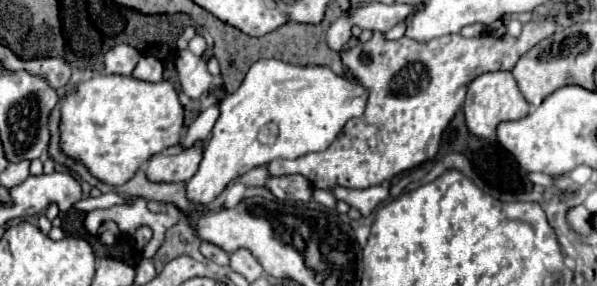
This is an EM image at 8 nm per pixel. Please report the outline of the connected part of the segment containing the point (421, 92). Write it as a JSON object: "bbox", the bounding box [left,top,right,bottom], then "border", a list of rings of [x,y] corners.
{"bbox":[268,18,556,190],"border":[[[542,18],[526,22],[518,38],[510,34],[500,38],[492,34],[482,34],[478,38],[450,34],[430,42],[416,42],[406,36],[400,40],[384,40],[382,32],[372,32],[368,42],[340,52],[348,76],[368,90],[364,114],[348,120],[344,130],[324,152],[304,154],[296,160],[270,162],[268,176],[302,174],[314,188],[324,190],[332,186],[370,188],[432,160],[439,150],[444,130],[462,108],[468,84],[484,72],[512,70],[522,54],[552,36],[554,30],[556,20]]]}

